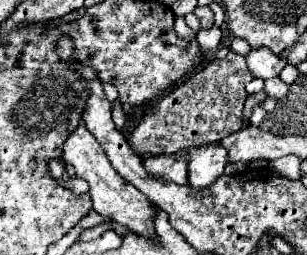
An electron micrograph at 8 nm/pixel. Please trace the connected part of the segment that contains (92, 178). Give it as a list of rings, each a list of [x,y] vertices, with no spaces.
[[[80,124],[66,140],[62,160],[72,164],[76,170],[76,176],[84,178],[90,184],[90,198],[94,202],[94,210],[100,216],[106,216],[136,234],[142,234],[142,236],[154,234],[154,212],[156,212],[154,204],[140,190],[136,190],[132,184],[128,184],[128,182],[124,182],[124,178],[120,178],[120,174],[110,166],[104,150],[96,142],[96,138],[86,130],[84,124]]]

